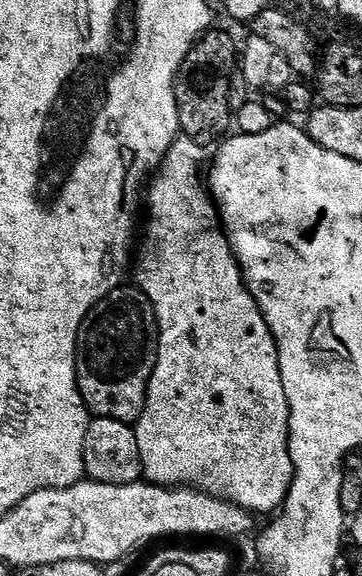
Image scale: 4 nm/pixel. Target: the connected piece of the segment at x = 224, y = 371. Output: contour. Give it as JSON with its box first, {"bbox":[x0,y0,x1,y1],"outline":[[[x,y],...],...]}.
{"bbox":[134,134,294,514],"outline":[[[183,134],[177,136],[176,141],[170,146],[168,153],[162,158],[159,168],[156,169],[154,175],[151,177],[150,183],[146,188],[146,204],[148,200],[148,225],[144,228],[144,241],[139,241],[138,244],[138,259],[134,264],[134,272],[136,268],[136,281],[134,281],[135,287],[139,291],[143,292],[148,298],[149,304],[152,306],[152,312],[156,316],[156,365],[154,366],[154,374],[150,378],[150,386],[148,387],[148,393],[146,394],[146,402],[144,403],[144,409],[140,415],[140,419],[136,421],[134,427],[136,430],[136,437],[138,438],[138,454],[140,455],[140,461],[142,462],[142,470],[144,471],[143,479],[149,484],[158,484],[161,488],[194,488],[198,492],[205,492],[207,496],[216,496],[219,500],[225,500],[231,504],[237,504],[240,508],[245,508],[247,512],[253,514],[259,514],[259,512],[269,512],[269,514],[275,513],[277,510],[283,508],[284,499],[288,496],[288,491],[292,485],[292,475],[294,474],[294,466],[292,465],[292,459],[290,458],[290,442],[288,441],[288,427],[290,426],[290,406],[286,402],[286,390],[282,390],[282,370],[278,366],[278,346],[276,345],[276,339],[270,334],[270,326],[266,326],[266,318],[262,314],[262,310],[258,306],[258,302],[254,302],[254,298],[250,294],[250,290],[244,284],[244,273],[240,270],[240,264],[236,260],[235,254],[231,250],[231,244],[228,241],[225,231],[221,225],[220,213],[216,204],[213,201],[212,196],[209,193],[209,189],[206,187],[205,181],[200,181],[200,175],[202,177],[206,172],[206,162],[204,166],[204,152],[206,152],[205,145],[194,142],[194,138],[185,136]]]}

